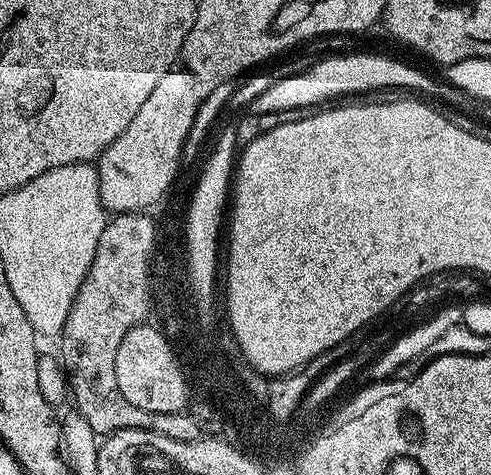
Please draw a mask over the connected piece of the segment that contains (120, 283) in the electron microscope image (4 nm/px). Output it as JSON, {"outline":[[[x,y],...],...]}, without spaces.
{"outline":[[[137,212],[114,213],[106,221],[95,248],[95,260],[91,260],[91,268],[61,329],[59,361],[68,379],[71,402],[77,405],[74,406],[76,413],[81,414],[99,436],[135,428],[159,432],[171,436],[171,440],[198,442],[203,436],[203,426],[196,417],[188,418],[185,412],[156,414],[135,408],[135,404],[129,403],[123,392],[119,392],[119,380],[115,380],[115,356],[119,352],[117,338],[125,338],[121,334],[121,325],[125,322],[121,306],[133,302],[133,294],[145,294],[145,263],[153,239],[154,229]]]}

